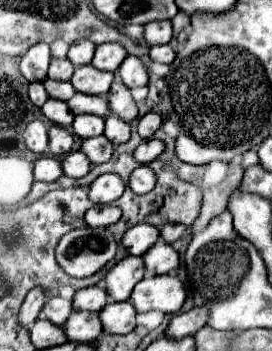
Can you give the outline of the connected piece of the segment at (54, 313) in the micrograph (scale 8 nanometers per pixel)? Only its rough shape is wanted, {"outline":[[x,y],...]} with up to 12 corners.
{"outline":[[54,296],[40,318],[62,326],[72,314],[72,300]]}

